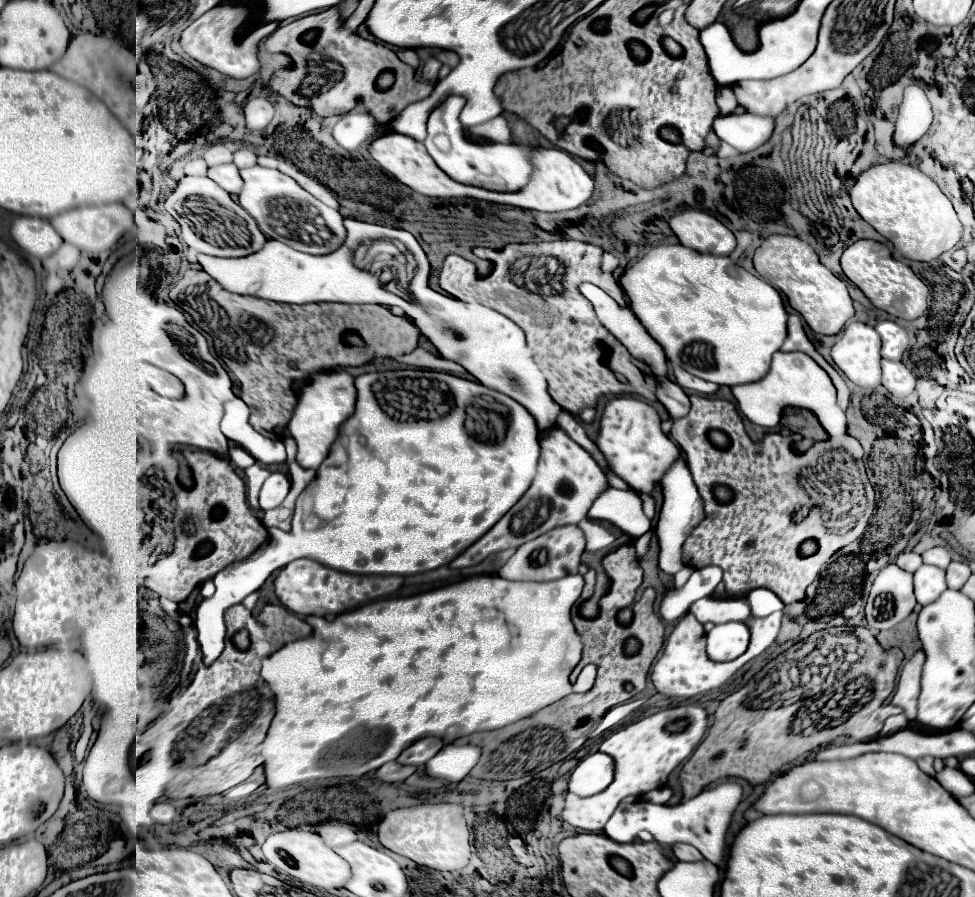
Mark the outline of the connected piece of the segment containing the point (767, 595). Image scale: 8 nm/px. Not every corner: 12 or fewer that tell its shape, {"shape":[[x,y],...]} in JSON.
{"shape":[[760,588],[756,616],[784,608],[774,592]]}

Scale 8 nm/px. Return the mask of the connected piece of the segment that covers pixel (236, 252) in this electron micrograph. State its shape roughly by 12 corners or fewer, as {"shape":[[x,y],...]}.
{"shape":[[186,176],[164,206],[190,248],[242,258],[266,244],[210,178]]}

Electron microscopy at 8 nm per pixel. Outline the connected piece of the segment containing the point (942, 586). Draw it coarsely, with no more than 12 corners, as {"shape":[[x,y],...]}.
{"shape":[[922,564],[914,572],[918,604],[934,602],[944,590],[942,568]]}

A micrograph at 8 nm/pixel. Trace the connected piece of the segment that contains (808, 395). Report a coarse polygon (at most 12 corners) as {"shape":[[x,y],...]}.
{"shape":[[776,352],[764,378],[732,388],[740,412],[774,428],[786,408],[830,436],[846,414],[830,376],[802,352]]}

